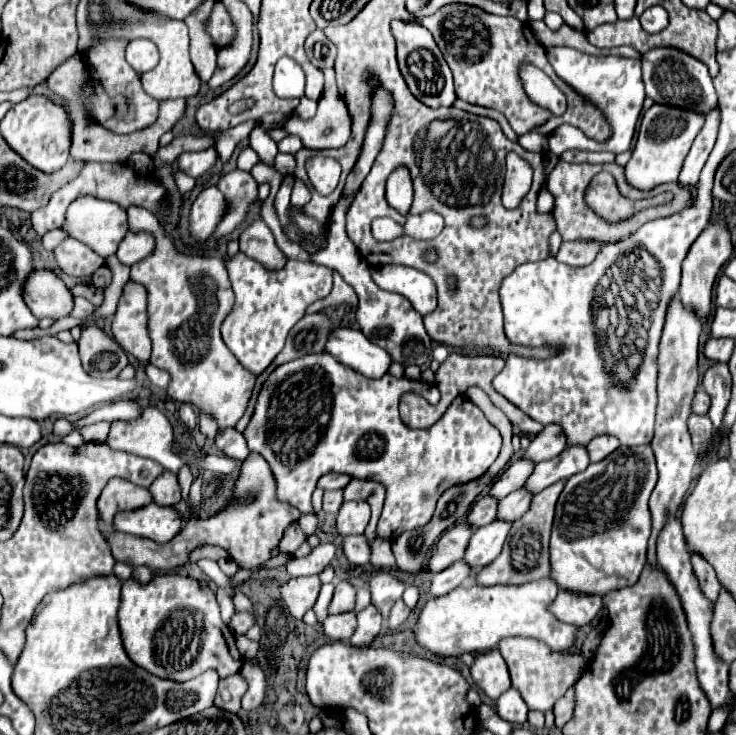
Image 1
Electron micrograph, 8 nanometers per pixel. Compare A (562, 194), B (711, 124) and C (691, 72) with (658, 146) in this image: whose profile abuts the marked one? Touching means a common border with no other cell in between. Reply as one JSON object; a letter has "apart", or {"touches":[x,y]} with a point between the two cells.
{"A":{"touches":[624,176]},"B":{"touches":[691,146]},"C":{"touches":[681,107]}}

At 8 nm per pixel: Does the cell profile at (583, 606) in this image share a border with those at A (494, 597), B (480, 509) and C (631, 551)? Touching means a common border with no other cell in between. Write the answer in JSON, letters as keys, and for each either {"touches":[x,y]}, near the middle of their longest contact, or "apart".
{"A":{"touches":[555,615]},"B":"apart","C":{"touches":[580,591]}}

